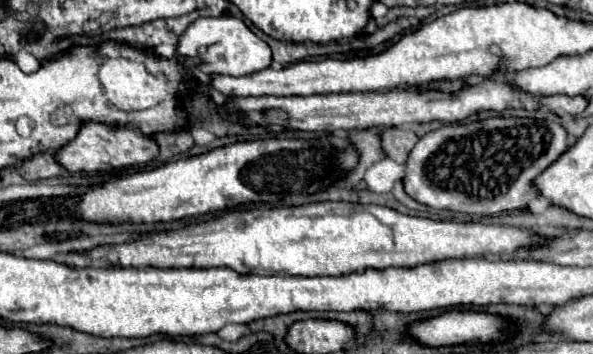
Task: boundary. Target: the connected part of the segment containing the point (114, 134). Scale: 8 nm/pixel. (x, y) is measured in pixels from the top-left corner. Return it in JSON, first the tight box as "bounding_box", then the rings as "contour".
{"bounding_box":[56,123,160,173],"contour":[[[86,123],[82,125],[80,133],[76,139],[72,139],[66,147],[62,147],[56,155],[56,161],[64,165],[70,173],[76,171],[108,171],[108,169],[118,169],[118,167],[128,167],[128,165],[146,165],[158,157],[160,149],[152,137],[144,137],[134,133],[132,129],[122,129],[122,127],[108,127],[102,123]]]}

